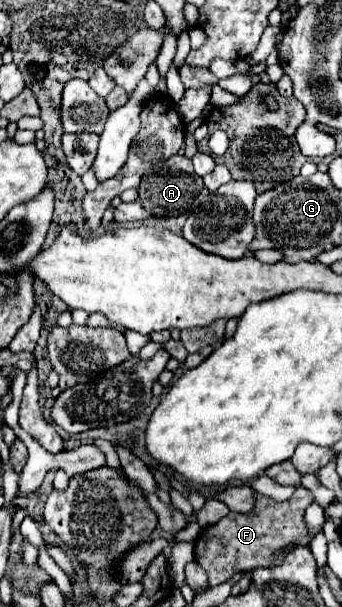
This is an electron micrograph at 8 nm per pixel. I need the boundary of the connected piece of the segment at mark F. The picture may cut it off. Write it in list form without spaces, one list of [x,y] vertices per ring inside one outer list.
[[[296,488],[294,496],[286,502],[274,502],[268,498],[258,496],[256,508],[250,514],[230,512],[226,518],[216,522],[214,526],[202,528],[200,536],[196,538],[194,554],[198,564],[208,574],[208,584],[216,586],[228,580],[234,572],[240,570],[254,570],[260,566],[268,566],[270,550],[280,550],[294,540],[306,542],[306,528],[304,528],[304,510],[314,502],[314,496],[306,488]]]

